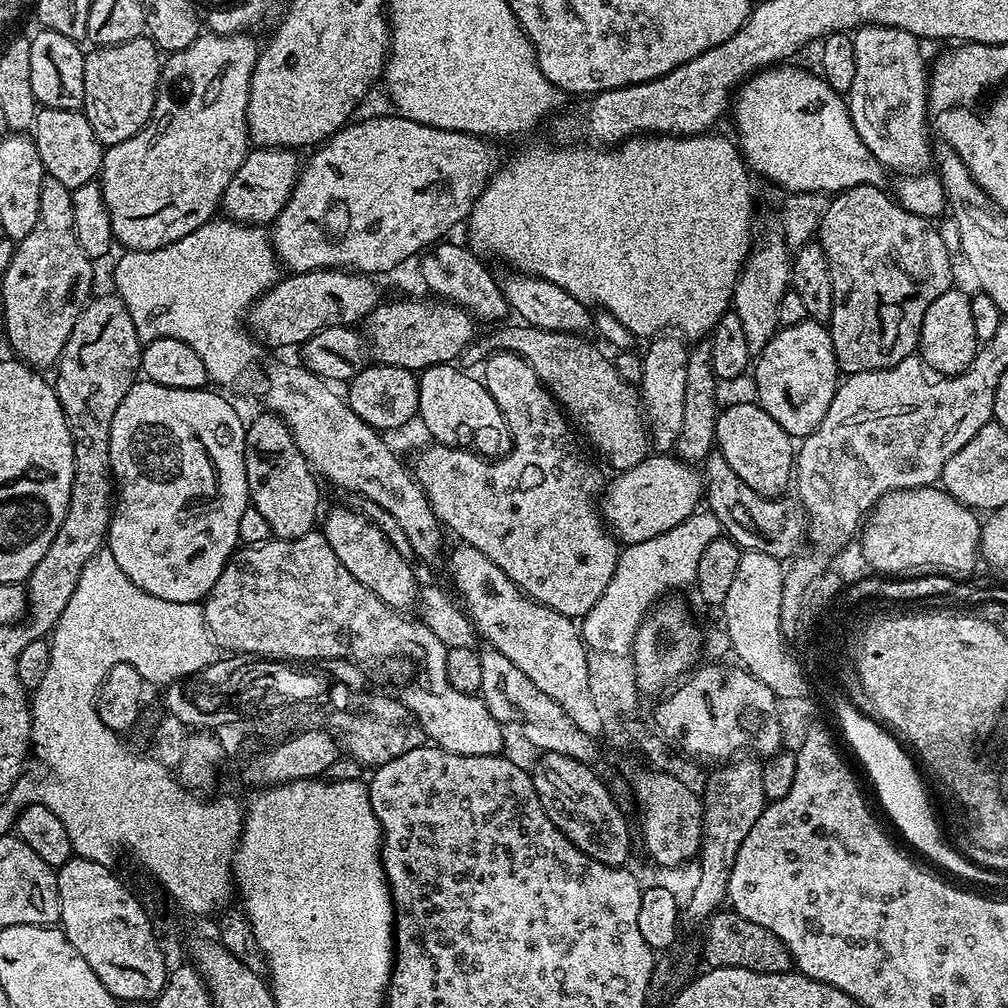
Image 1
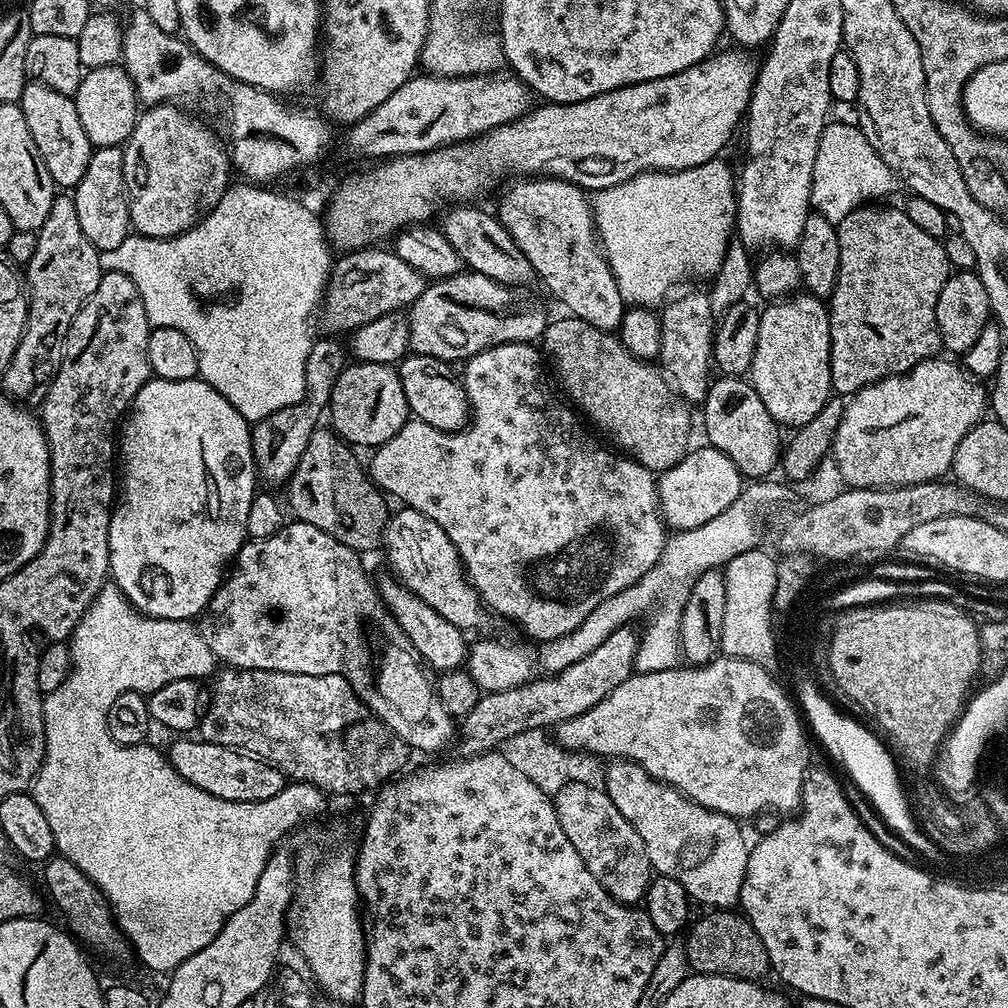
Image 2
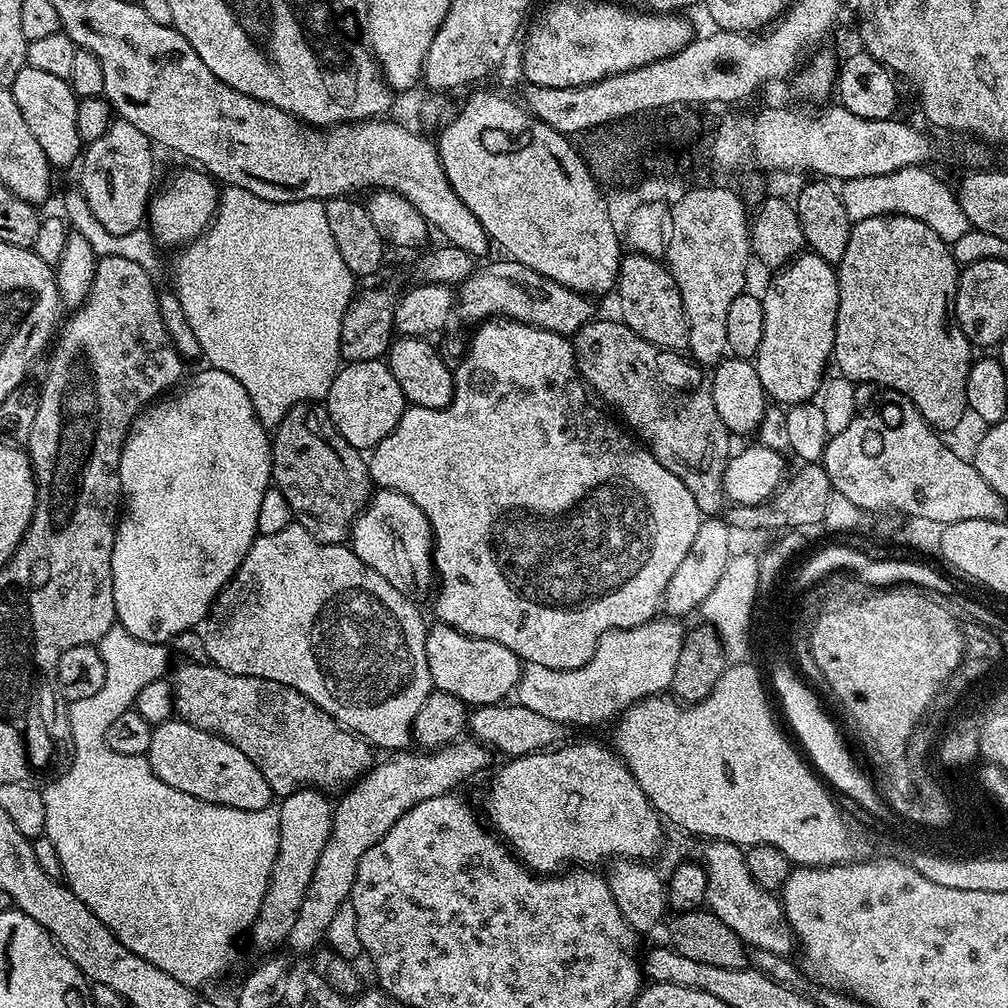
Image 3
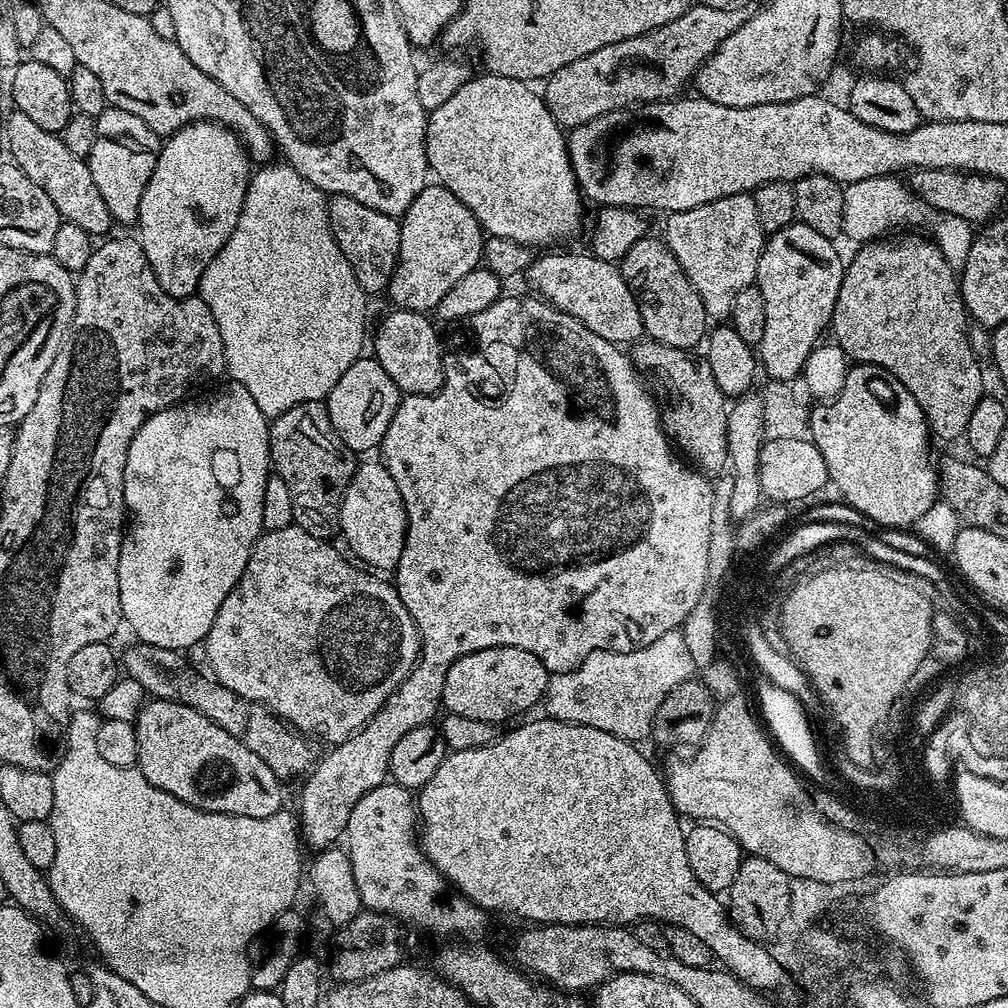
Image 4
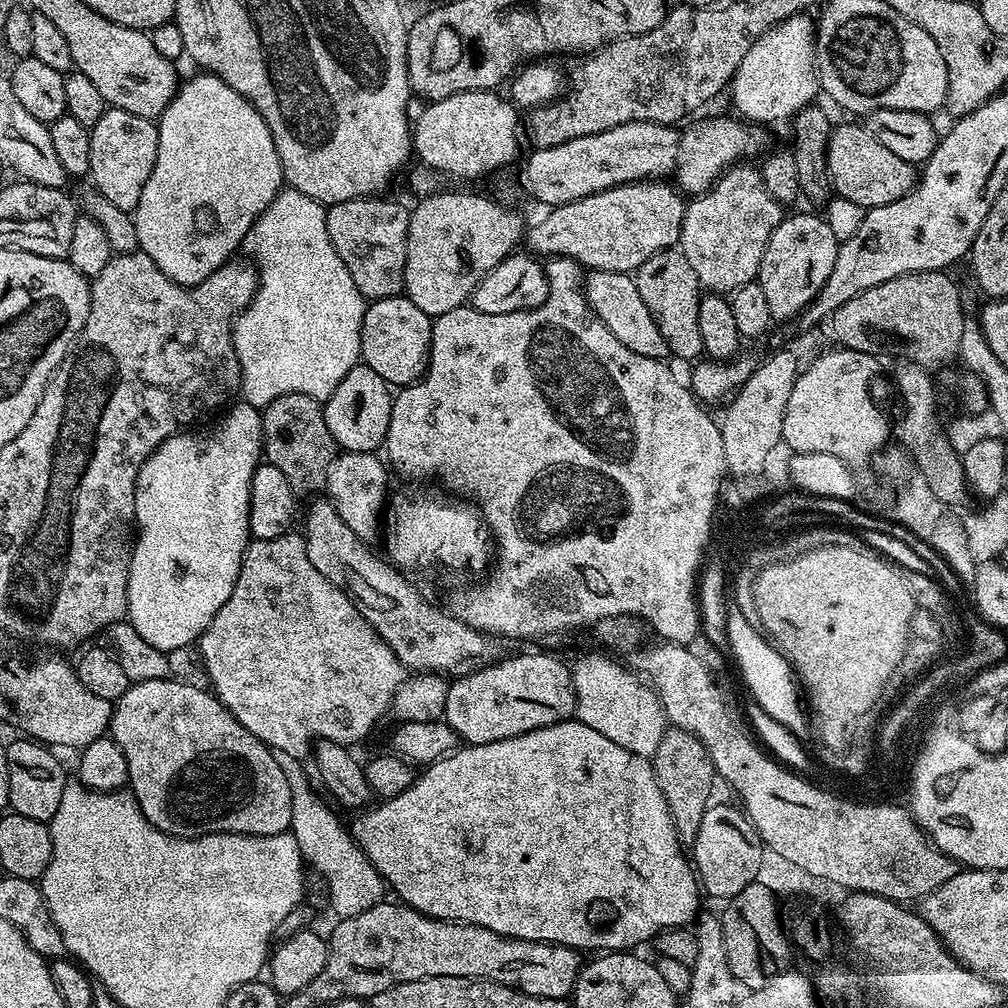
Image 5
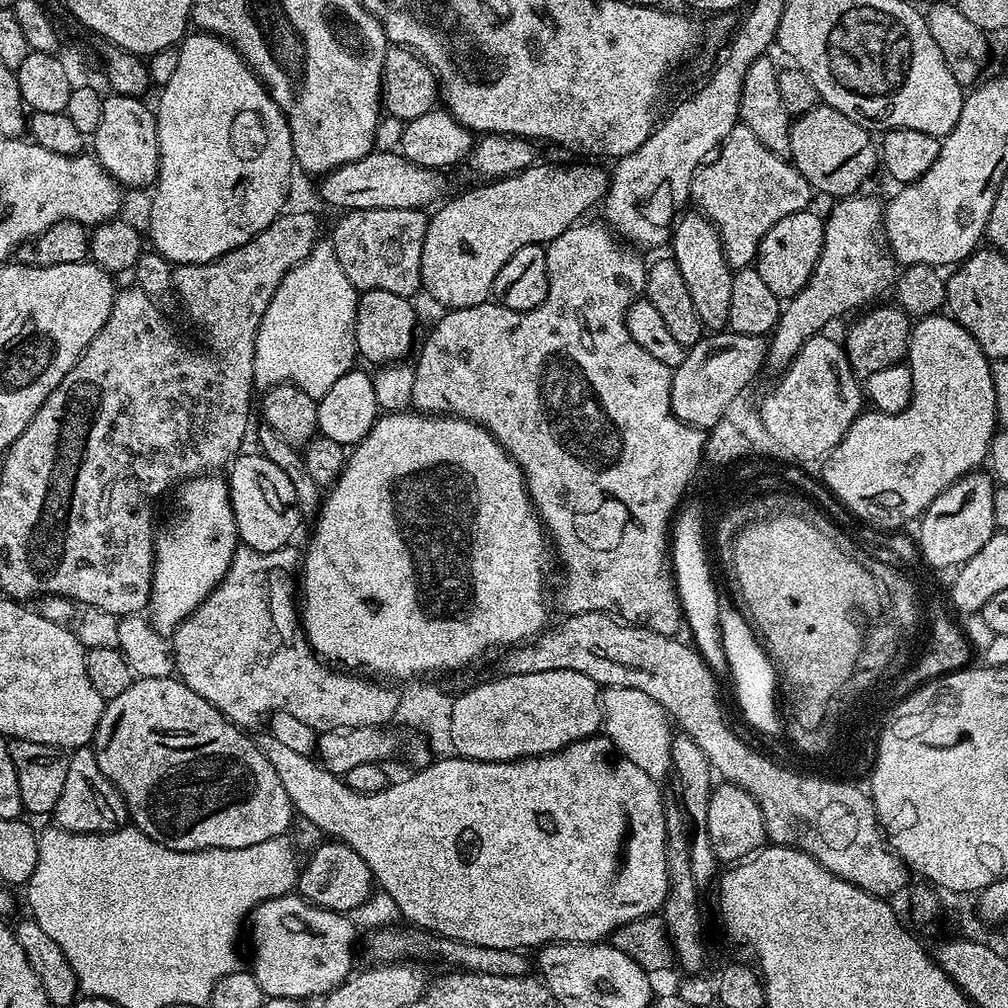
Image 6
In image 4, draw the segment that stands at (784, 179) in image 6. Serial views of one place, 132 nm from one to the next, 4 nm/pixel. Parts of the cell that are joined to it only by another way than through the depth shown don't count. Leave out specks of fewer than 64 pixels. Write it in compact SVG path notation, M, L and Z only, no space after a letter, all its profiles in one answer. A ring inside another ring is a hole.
M743 192L718 198L694 210L673 212L665 220L662 239L698 292L705 314L716 322L727 321L734 298L756 284L758 258L764 249L766 233L758 222L755 195Z

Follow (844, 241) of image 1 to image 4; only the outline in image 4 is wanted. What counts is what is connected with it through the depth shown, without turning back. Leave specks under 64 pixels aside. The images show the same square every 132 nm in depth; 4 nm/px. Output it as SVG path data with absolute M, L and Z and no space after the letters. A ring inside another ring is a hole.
M908 236L893 244L869 242L857 247L856 257L849 259L844 269L830 332L836 335L839 351L849 361L882 366L891 379L902 382L902 386L914 394L935 439L937 436L940 440L959 441L966 426L970 426L970 418L974 418L978 402L986 395L984 372L980 369L981 357L971 346L970 317L960 297L957 273L946 262L940 245L928 240Z

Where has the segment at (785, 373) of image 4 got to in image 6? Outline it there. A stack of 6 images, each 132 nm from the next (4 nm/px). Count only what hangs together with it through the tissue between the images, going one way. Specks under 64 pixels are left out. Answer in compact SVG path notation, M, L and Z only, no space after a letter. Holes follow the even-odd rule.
M810 210L786 214L782 222L774 222L770 230L762 238L762 242L756 251L754 267L758 274L762 274L767 288L775 296L791 298L797 296L806 286L814 266L818 262L818 254L822 254L822 242L824 241L824 220L818 214Z

